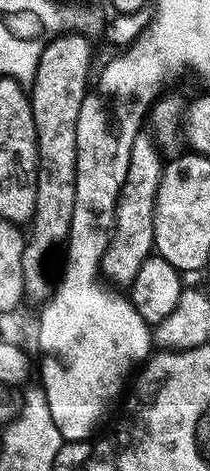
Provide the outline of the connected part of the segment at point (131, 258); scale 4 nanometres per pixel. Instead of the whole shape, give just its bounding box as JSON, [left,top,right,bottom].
[100,134,163,289]

